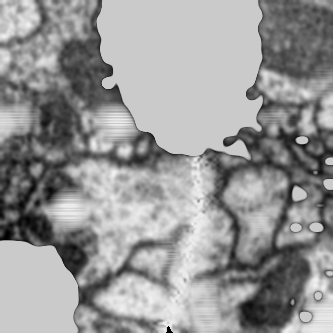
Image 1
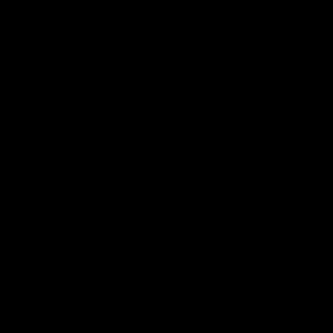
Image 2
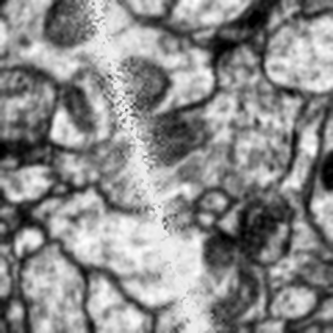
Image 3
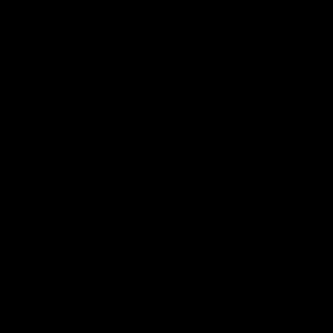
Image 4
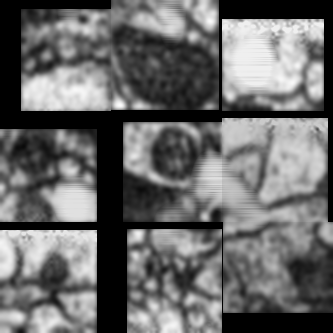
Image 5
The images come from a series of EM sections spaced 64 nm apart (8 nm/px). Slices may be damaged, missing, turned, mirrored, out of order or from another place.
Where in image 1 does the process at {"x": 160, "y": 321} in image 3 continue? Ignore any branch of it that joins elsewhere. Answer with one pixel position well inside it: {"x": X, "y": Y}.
{"x": 150, "y": 262}

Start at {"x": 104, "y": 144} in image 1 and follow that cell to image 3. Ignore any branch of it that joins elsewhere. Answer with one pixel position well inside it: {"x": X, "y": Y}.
{"x": 216, "y": 203}

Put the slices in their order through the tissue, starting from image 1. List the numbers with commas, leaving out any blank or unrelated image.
1, 5, 3

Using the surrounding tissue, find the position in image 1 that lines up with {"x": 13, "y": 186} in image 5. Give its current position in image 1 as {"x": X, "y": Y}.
{"x": 46, "y": 171}

